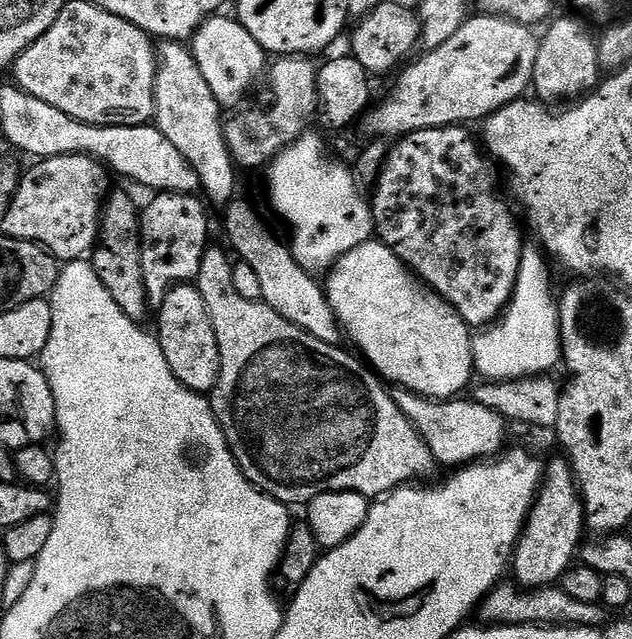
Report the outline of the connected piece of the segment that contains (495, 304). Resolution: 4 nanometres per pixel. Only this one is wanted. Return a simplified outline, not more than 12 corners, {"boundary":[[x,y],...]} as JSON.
{"boundary":[[466,126],[393,145],[374,233],[471,328],[522,230]]}

